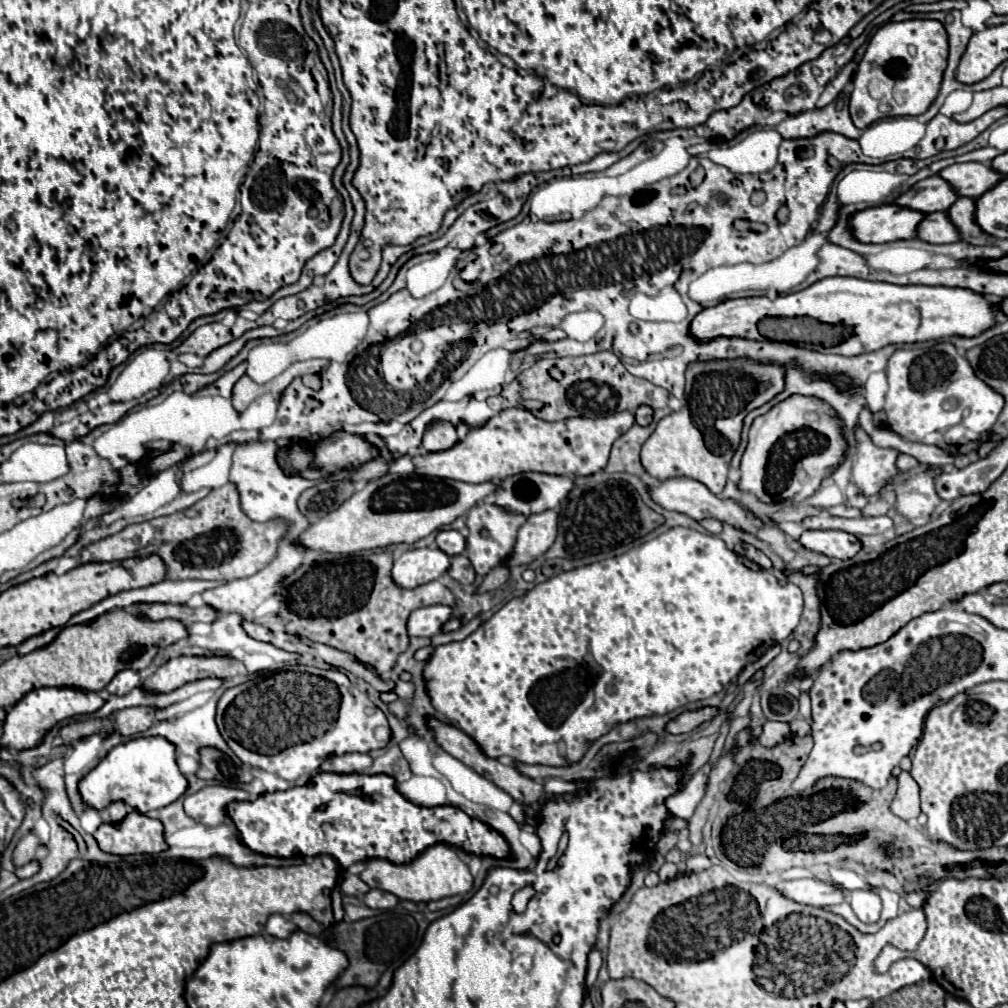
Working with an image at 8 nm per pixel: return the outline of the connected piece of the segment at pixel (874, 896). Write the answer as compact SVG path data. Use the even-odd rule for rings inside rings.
M856 889L850 891L848 901L854 909L854 913L858 915L858 919L862 919L864 923L874 923L880 917L882 911L882 901L880 895L872 889Z

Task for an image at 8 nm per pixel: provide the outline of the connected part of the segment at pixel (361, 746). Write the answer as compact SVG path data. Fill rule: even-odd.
M332 669L332 671L324 671L324 677L334 681L338 685L338 691L342 695L342 703L340 703L340 709L338 709L338 717L336 717L336 723L332 729L328 729L322 737L314 739L312 743L300 743L300 745L294 745L294 747L288 747L276 755L262 755L262 753L256 753L256 751L248 751L244 745L240 745L238 741L234 741L226 729L222 729L222 737L226 739L226 743L230 745L230 749L242 759L242 763L248 763L252 767L258 767L258 769L264 769L268 773L274 773L282 779L288 779L288 781L296 781L298 777L302 775L312 775L320 769L322 761L332 757L332 755L344 755L344 753L352 753L352 751L358 751L358 753L368 753L372 749L382 749L386 747L386 741L380 741L376 739L376 727L384 725L388 727L388 721L386 721L386 715L382 711L378 711L376 705L370 703L368 695L362 693L360 689L356 689L348 677L344 673L340 673L338 669Z

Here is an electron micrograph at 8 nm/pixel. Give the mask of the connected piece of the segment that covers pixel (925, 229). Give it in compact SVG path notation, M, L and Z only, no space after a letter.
M928 213L920 223L918 237L928 243L956 243L962 241L958 227L952 223L948 213Z

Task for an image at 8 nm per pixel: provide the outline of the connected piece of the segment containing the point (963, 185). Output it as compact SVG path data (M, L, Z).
M954 163L940 171L960 197L974 197L978 199L988 189L994 189L1006 175L994 171L990 165L984 163Z

